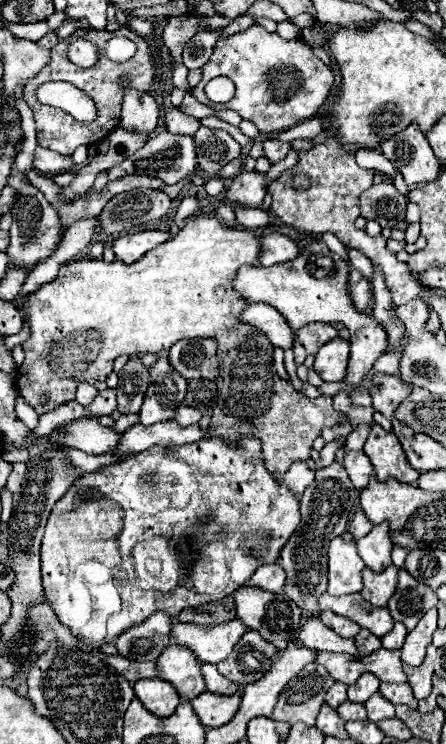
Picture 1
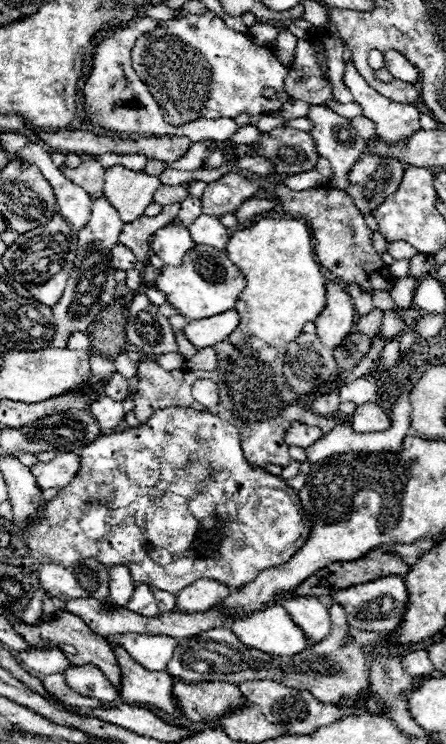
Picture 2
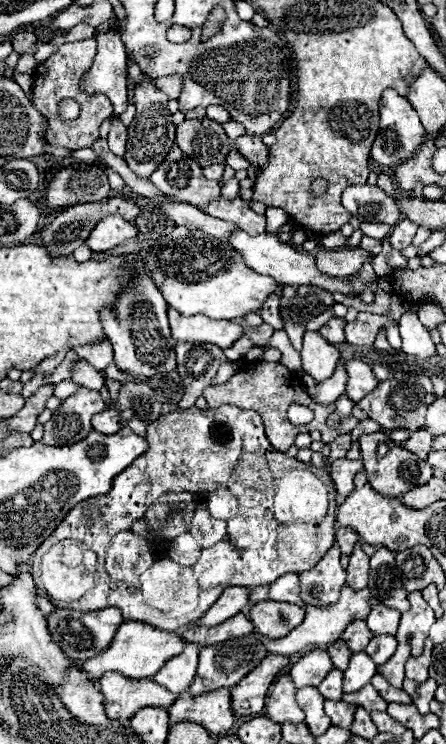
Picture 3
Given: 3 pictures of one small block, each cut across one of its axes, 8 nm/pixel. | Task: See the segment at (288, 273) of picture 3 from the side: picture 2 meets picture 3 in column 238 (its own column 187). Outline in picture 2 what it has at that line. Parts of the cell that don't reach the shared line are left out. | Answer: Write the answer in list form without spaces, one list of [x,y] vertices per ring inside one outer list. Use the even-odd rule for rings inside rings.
[[[170,222],[168,226],[154,232],[154,238],[150,242],[150,250],[164,260],[168,266],[180,266],[184,262],[184,256],[194,248],[194,240],[190,238],[188,228],[184,228],[180,222]]]

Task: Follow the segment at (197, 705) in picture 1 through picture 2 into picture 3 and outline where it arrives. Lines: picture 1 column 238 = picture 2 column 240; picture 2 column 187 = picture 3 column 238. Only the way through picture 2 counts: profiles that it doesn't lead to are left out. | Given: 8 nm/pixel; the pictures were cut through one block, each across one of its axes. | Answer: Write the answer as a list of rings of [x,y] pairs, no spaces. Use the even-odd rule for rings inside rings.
[[[268,654],[252,674],[246,674],[240,684],[232,686],[232,710],[236,716],[258,714],[264,708],[264,698],[268,686],[274,682],[276,674],[290,664],[288,656],[274,656]]]

